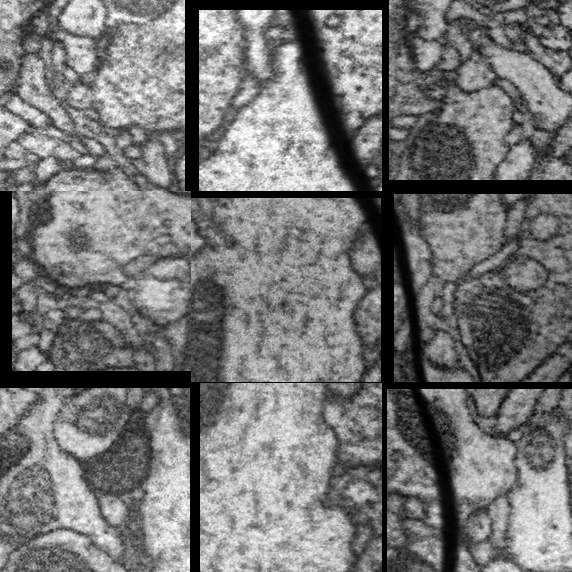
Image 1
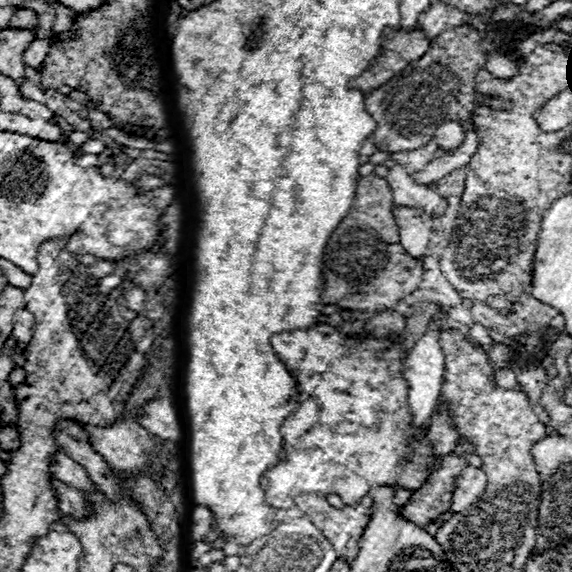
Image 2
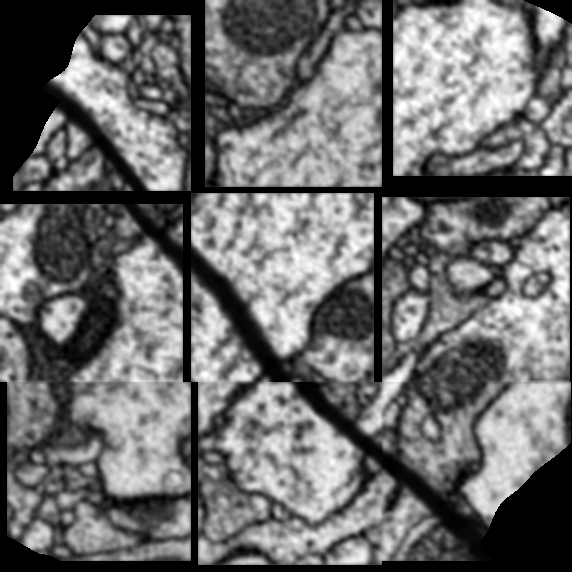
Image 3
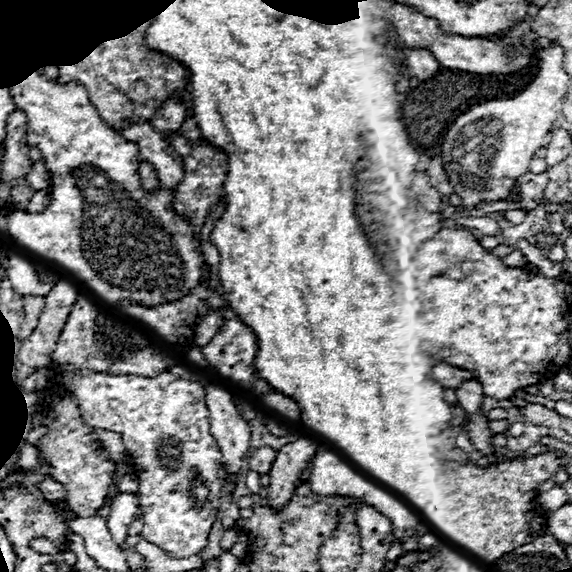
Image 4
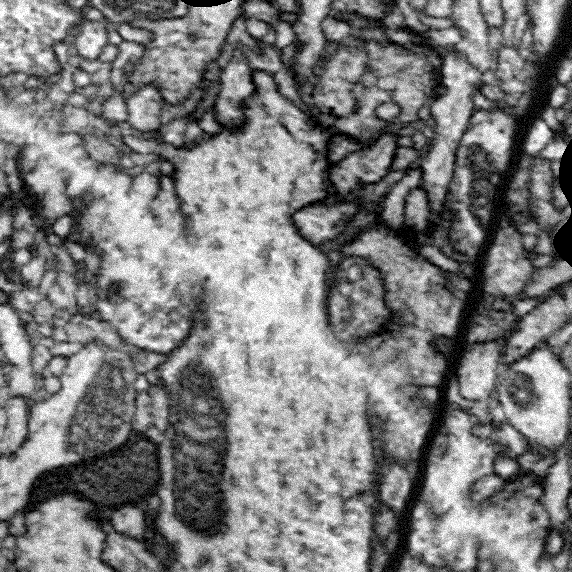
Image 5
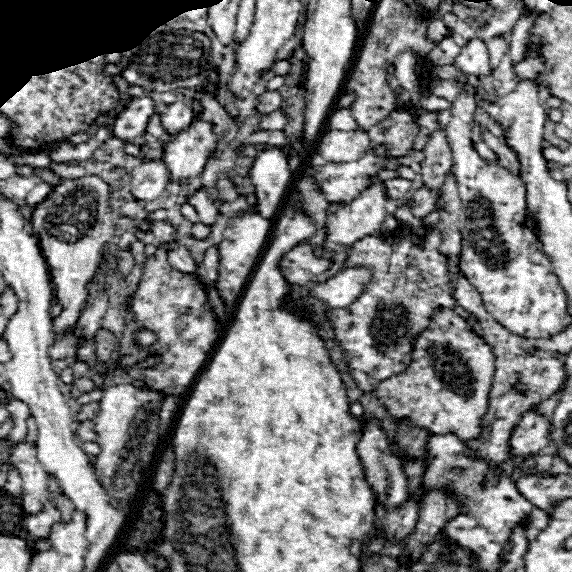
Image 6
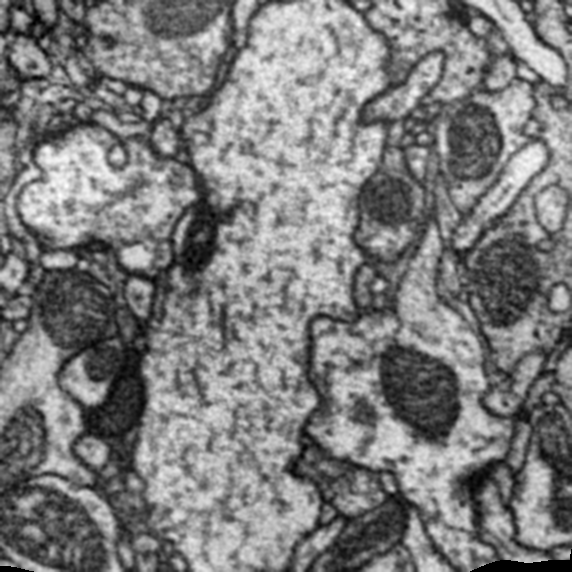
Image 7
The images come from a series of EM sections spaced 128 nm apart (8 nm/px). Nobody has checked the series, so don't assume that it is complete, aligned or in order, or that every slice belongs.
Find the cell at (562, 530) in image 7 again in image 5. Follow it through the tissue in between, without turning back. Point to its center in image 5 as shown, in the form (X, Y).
(535, 395)

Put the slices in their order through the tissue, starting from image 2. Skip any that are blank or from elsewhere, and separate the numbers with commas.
2, 3, 7, 1, 4, 5, 6

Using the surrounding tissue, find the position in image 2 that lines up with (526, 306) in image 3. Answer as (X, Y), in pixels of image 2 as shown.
(507, 150)

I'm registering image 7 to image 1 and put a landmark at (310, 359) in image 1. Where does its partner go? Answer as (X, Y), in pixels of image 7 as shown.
(299, 319)

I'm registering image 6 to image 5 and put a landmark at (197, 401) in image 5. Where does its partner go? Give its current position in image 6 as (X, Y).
(196, 438)

